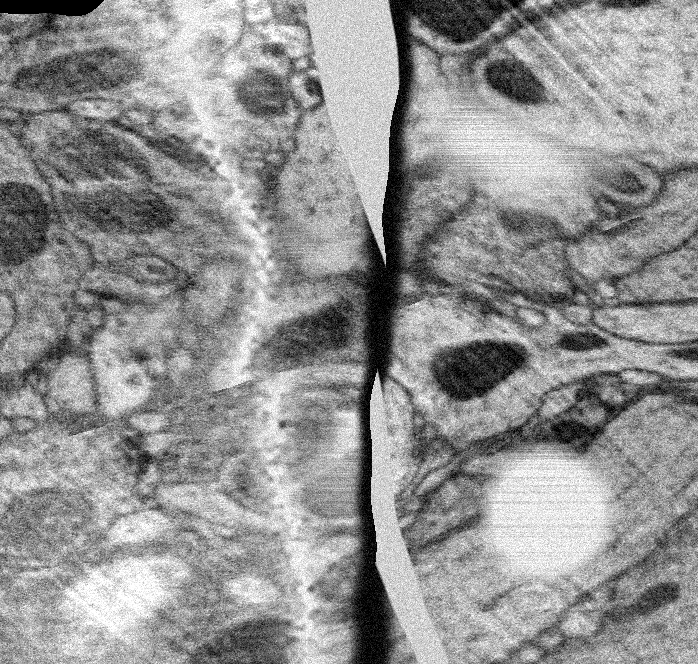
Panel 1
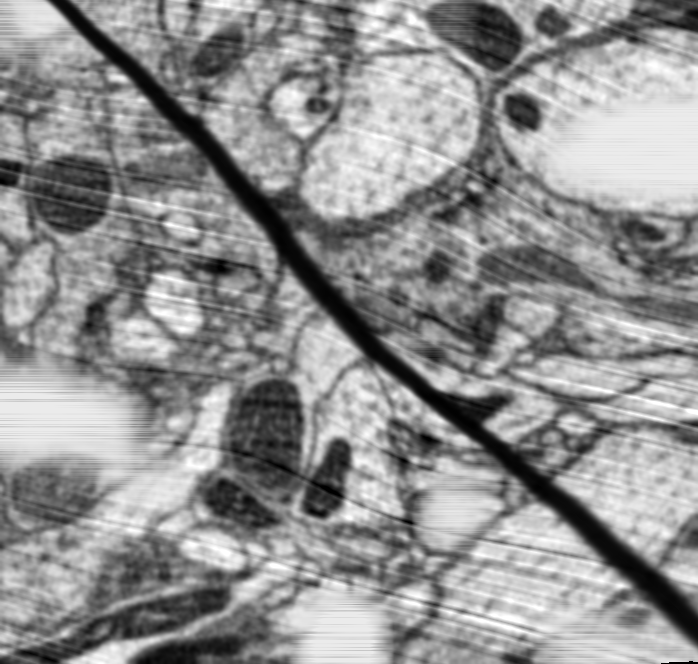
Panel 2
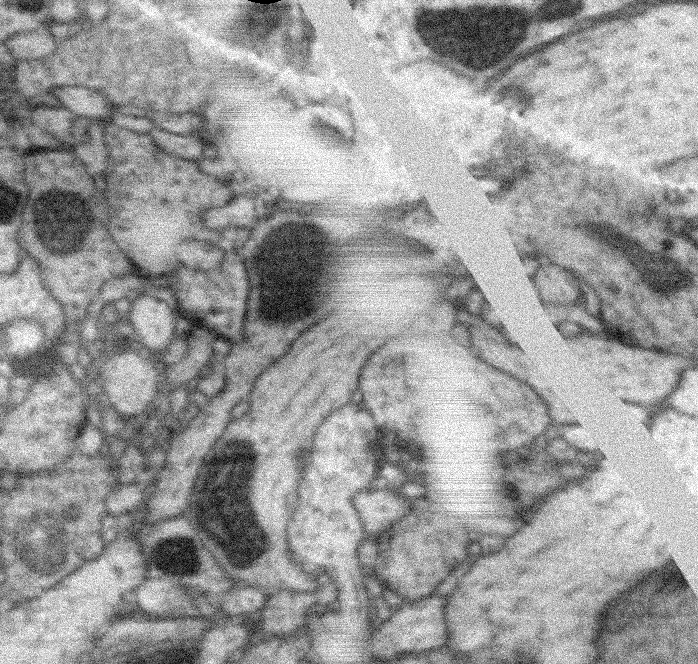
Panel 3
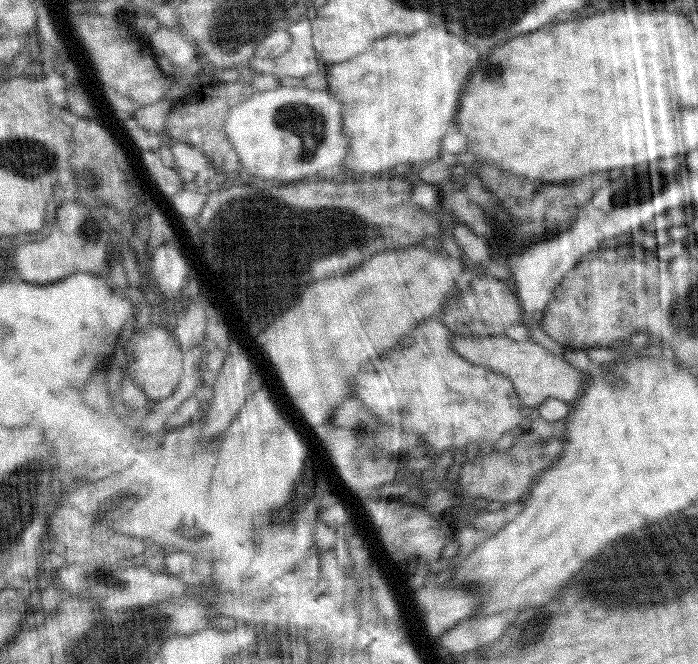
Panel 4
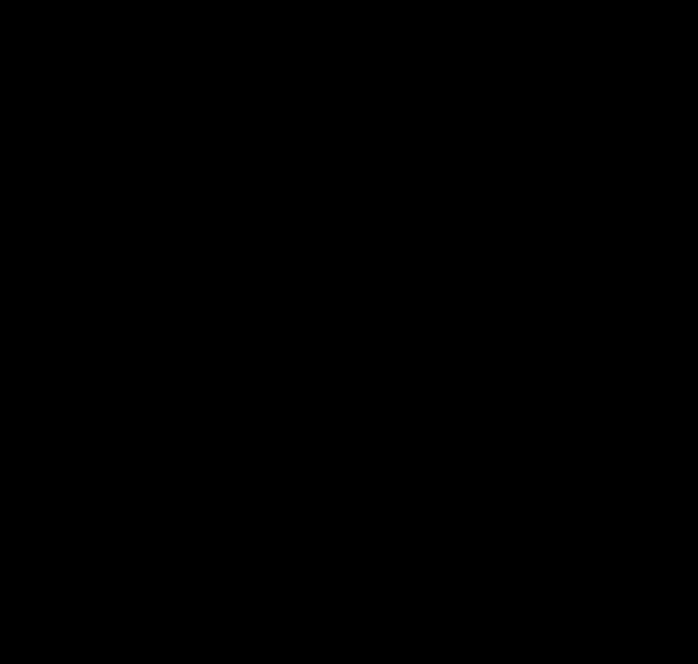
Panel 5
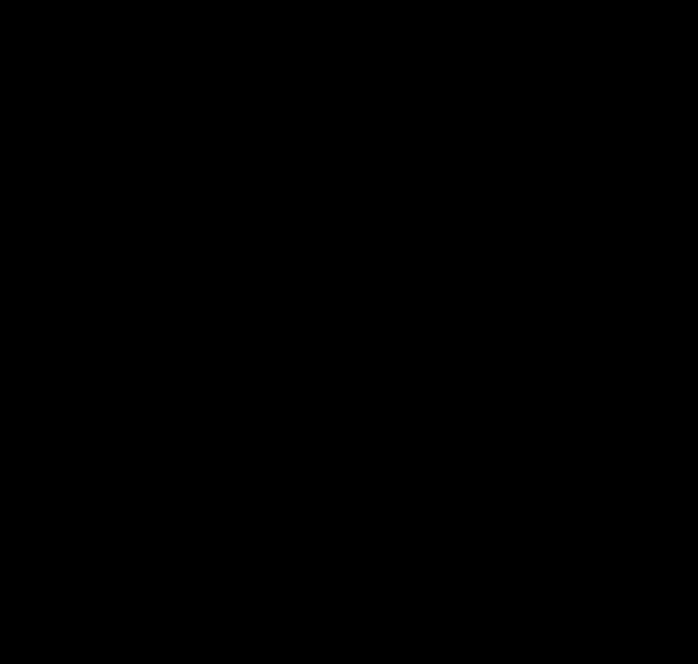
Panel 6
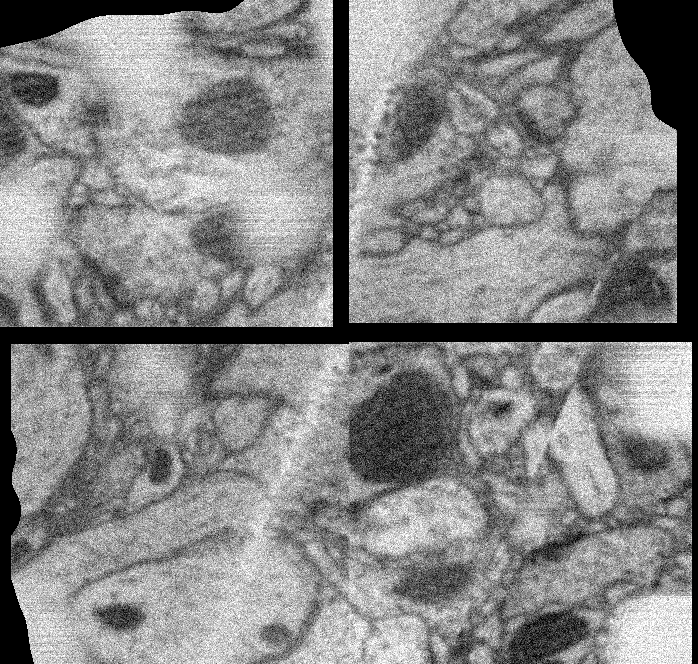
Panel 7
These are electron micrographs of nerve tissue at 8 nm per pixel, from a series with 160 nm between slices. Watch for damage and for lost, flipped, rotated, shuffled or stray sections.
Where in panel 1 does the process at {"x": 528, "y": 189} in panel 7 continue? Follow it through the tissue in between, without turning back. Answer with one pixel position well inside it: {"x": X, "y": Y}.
{"x": 71, "y": 385}

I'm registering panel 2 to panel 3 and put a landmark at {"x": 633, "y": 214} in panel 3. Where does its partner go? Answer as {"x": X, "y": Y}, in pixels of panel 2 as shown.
{"x": 599, "y": 262}

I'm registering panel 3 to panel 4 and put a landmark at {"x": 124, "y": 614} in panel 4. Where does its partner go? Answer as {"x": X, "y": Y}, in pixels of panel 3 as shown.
{"x": 82, "y": 650}

